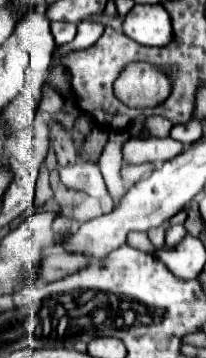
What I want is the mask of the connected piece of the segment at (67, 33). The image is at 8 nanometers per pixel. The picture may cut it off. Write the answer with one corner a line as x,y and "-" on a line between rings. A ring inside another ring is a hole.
50,21
50,29
57,46
66,44
76,35
76,25
74,23
66,23
66,21

